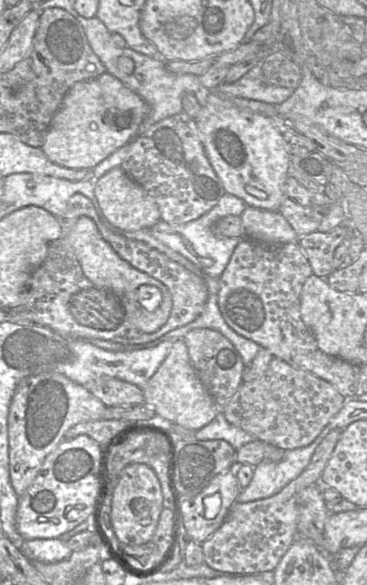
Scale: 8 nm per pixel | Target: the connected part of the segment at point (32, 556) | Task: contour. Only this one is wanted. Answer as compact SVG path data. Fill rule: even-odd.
M91 519L77 525L72 530L60 535L58 538L34 539L21 544L22 552L31 561L36 560L45 563L55 563L67 559L72 550L67 546L66 541L76 534L92 529Z

